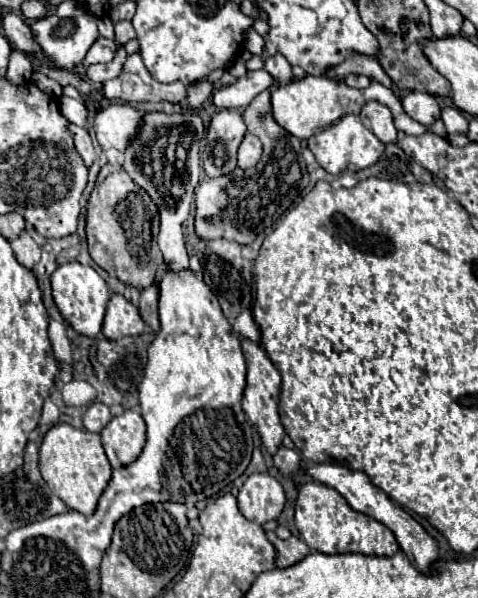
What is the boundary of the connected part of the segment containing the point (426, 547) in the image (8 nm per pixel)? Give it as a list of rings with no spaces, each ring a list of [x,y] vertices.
[[[338,462],[314,464],[314,466],[310,466],[306,472],[308,472],[316,482],[322,482],[322,484],[334,488],[336,492],[340,492],[352,510],[356,510],[356,512],[360,512],[360,514],[366,514],[366,516],[378,520],[380,524],[388,526],[388,528],[394,532],[394,536],[396,536],[396,540],[398,540],[402,552],[408,556],[408,560],[410,560],[420,572],[426,572],[426,568],[430,568],[430,560],[438,560],[438,558],[440,558],[440,556],[438,556],[438,544],[436,544],[436,540],[430,538],[430,536],[426,534],[426,530],[424,530],[404,508],[400,508],[398,504],[394,504],[378,486],[374,486],[374,484],[370,482],[370,478],[368,478],[364,472],[352,470],[352,468],[348,468],[348,466],[344,466],[344,464],[338,464]]]

